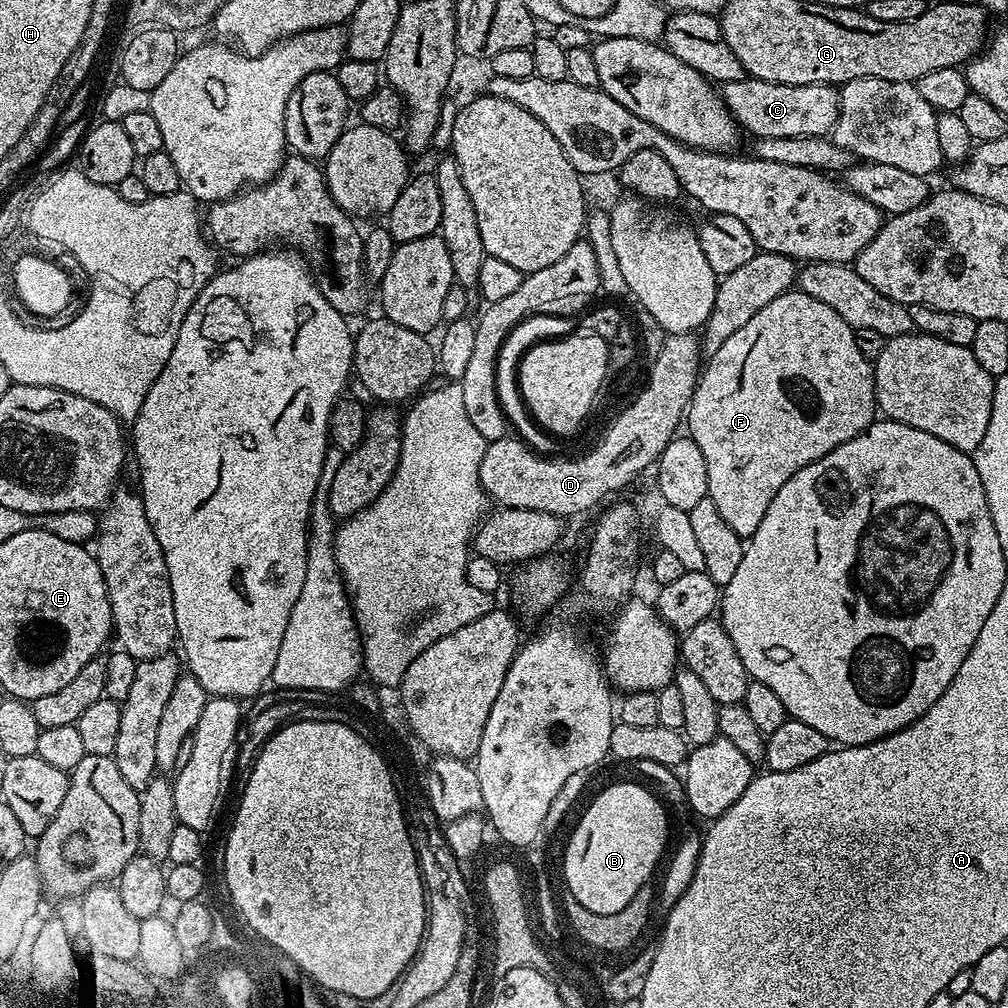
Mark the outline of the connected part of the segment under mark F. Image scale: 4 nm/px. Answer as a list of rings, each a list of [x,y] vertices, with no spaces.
[[[799,290],[783,292],[778,298],[774,298],[774,302],[762,306],[762,310],[758,310],[758,314],[754,314],[754,318],[750,318],[750,322],[742,326],[742,330],[734,330],[734,334],[730,334],[730,338],[722,342],[718,354],[707,357],[697,379],[692,401],[688,403],[686,432],[694,442],[698,442],[698,450],[702,450],[702,458],[706,458],[708,499],[714,502],[714,506],[718,506],[718,514],[722,514],[726,526],[730,526],[734,534],[741,538],[752,536],[754,530],[758,530],[758,522],[762,522],[766,514],[766,506],[774,502],[774,494],[778,494],[778,490],[782,490],[782,486],[786,486],[786,482],[790,482],[790,478],[794,478],[794,474],[798,474],[802,466],[810,466],[810,462],[818,462],[818,458],[830,454],[830,450],[834,450],[842,442],[850,442],[850,438],[867,430],[877,419],[873,367],[873,361],[866,359],[862,350],[858,350],[856,333],[842,320],[841,315],[817,298]]]

